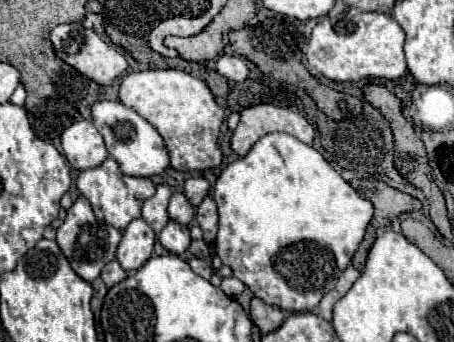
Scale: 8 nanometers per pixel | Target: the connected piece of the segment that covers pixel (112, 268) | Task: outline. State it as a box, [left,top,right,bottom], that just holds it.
[102,261,126,287]

